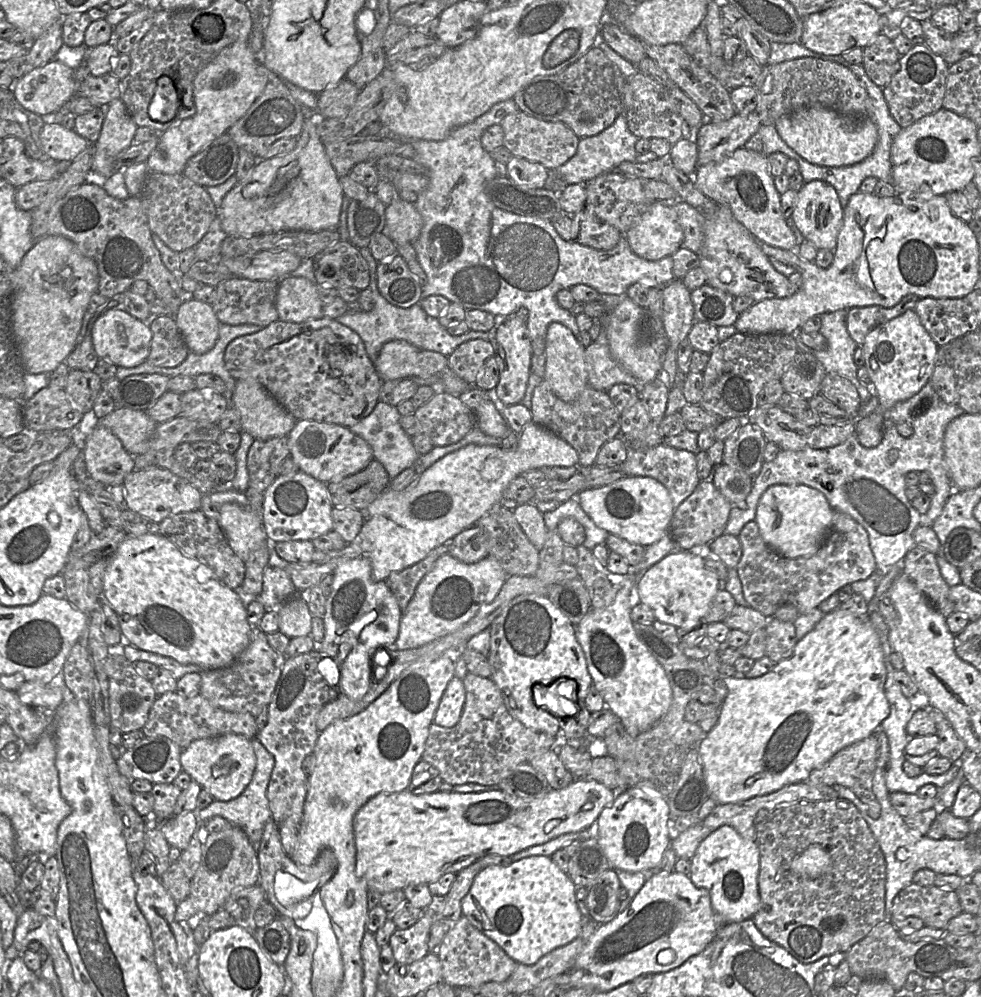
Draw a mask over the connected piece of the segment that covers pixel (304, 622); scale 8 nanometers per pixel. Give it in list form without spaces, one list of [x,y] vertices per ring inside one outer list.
[[[300,595],[293,596],[279,609],[279,631],[290,639],[310,635],[312,619],[313,616],[308,609],[307,603],[301,598]]]

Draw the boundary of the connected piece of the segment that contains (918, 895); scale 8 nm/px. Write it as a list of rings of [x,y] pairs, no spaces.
[[[912,882],[895,896],[891,918],[904,920],[914,916],[920,918],[928,927],[944,929],[962,911],[955,890]]]

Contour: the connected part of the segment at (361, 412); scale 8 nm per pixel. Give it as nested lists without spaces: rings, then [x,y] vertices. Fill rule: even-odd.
[[[326,316],[301,323],[278,319],[259,332],[237,337],[226,347],[224,362],[235,380],[256,380],[297,420],[317,420],[348,428],[373,411],[383,385],[361,337]],[[336,344],[346,347],[346,363],[338,376],[329,362],[330,347]]]

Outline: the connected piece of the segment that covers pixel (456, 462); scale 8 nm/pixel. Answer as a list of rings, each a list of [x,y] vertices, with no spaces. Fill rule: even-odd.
[[[531,421],[518,436],[514,450],[505,450],[495,445],[468,444],[446,454],[427,468],[419,479],[403,491],[384,490],[363,512],[364,523],[360,534],[361,547],[370,559],[372,577],[375,581],[386,581],[393,572],[413,566],[426,558],[436,547],[451,542],[463,530],[475,525],[494,506],[512,480],[524,472],[549,467],[578,466],[577,451],[564,439],[550,430]]]

